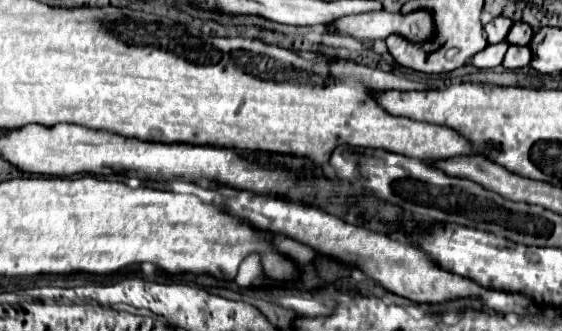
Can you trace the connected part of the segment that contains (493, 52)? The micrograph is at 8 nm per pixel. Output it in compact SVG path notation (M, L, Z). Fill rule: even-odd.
M507 42L487 46L485 50L477 52L477 54L473 56L473 60L471 60L471 62L473 62L477 68L497 68L497 66L501 66L503 56L505 56L505 52L507 52L507 48L509 48L509 44L507 44Z

